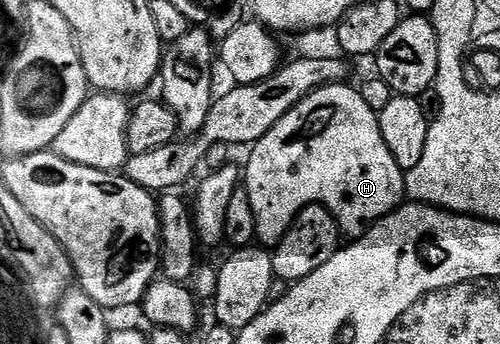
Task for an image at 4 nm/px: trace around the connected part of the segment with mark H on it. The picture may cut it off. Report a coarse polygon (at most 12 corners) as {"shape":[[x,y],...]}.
{"shape":[[352,84],[251,147],[242,188],[274,248],[307,206],[358,240],[405,171]]}

